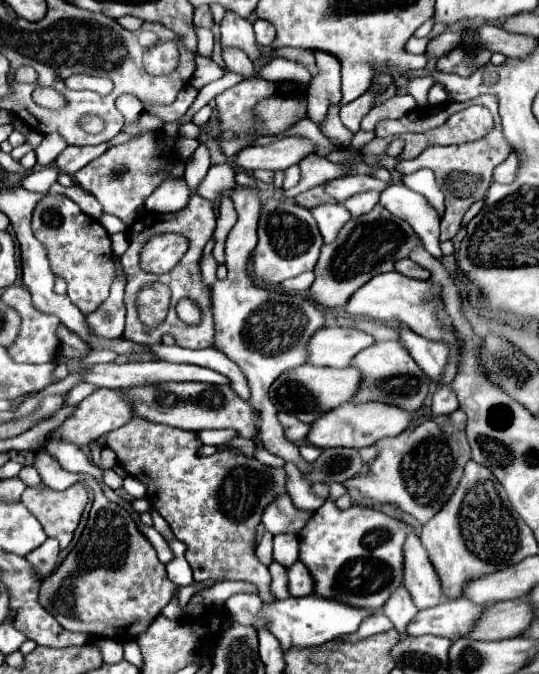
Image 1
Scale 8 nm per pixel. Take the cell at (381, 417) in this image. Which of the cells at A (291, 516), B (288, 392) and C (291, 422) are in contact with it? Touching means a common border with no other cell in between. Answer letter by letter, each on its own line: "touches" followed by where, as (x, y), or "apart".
A: apart
B: touches (330, 410)
C: touches (308, 432)

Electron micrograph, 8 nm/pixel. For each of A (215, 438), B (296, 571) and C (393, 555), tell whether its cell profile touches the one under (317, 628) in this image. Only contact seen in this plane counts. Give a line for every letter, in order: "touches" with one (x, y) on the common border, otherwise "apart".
A: apart
B: touches (302, 596)
C: touches (344, 602)

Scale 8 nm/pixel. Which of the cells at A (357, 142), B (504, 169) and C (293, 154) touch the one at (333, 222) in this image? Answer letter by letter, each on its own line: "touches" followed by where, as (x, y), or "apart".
A: apart
B: apart
C: apart

